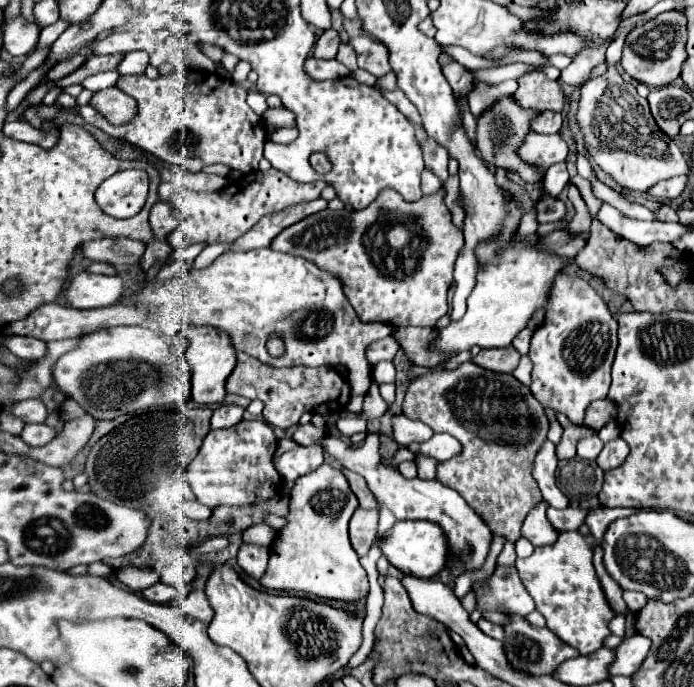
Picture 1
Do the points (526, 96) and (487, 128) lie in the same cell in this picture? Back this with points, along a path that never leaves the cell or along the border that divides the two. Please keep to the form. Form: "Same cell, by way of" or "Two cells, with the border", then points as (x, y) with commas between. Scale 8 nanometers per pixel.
Two cells, with the border (512, 96), (513, 100), (515, 100), (515, 102), (519, 104), (520, 107), (529, 110), (536, 110), (537, 112)

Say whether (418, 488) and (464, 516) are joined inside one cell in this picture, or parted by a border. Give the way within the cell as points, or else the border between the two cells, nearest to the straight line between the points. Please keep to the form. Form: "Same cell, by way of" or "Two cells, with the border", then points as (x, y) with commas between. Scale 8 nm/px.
Same cell, by way of (444, 497)

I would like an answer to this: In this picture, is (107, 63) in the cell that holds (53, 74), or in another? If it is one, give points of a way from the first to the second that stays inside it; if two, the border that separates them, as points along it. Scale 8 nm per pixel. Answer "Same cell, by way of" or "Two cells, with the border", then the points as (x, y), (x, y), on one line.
Two cells, with the border (56, 82), (71, 75), (76, 69), (83, 67), (87, 58)

